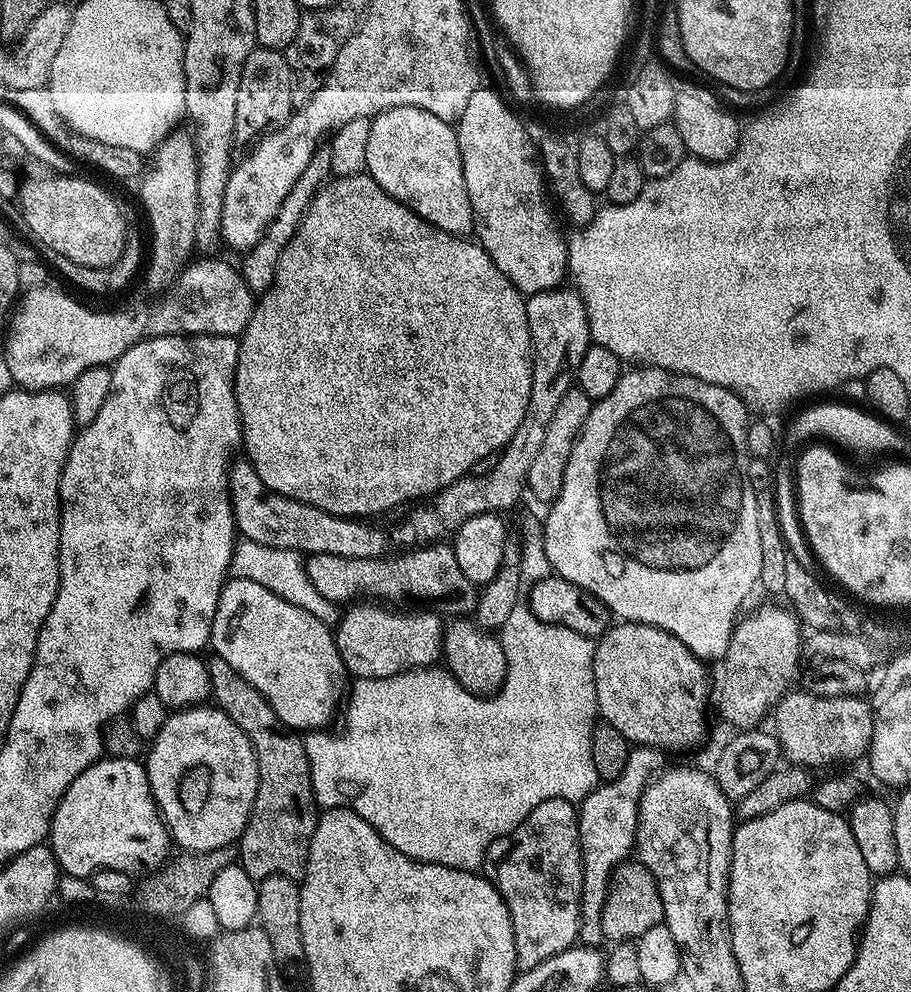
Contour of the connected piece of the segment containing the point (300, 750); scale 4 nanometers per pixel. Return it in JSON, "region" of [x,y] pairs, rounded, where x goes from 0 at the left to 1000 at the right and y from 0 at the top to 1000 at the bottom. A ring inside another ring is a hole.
{"region":[[[236,659],[229,662],[226,668],[228,678],[233,680],[232,705],[236,713],[243,714],[270,740],[283,768],[283,796],[274,825],[261,848],[261,870],[280,889],[301,881],[328,888],[338,872],[340,849],[349,826],[334,747],[307,727],[294,705],[274,692],[274,688],[270,688],[270,683],[248,667],[248,663]]]}

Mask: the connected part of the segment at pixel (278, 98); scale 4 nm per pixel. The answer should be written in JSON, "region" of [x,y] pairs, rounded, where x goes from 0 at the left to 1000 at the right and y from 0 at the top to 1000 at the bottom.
{"region":[[[280,47],[277,49],[274,58],[266,67],[266,83],[261,83],[261,115],[257,117],[258,144],[276,146],[284,142],[291,135],[307,129],[322,115],[321,105],[321,73],[322,66],[316,64],[315,55],[302,48]]]}

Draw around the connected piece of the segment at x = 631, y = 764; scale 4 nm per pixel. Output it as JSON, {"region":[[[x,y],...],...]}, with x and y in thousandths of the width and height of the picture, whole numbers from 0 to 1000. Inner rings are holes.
{"region":[[[695,753],[687,764],[687,772],[683,772],[683,780],[673,786],[655,789],[650,799],[636,807],[637,868],[641,870],[634,945],[638,953],[659,954],[664,951],[661,917],[667,891],[672,888],[673,877],[695,862],[698,855],[698,833],[701,830],[701,806],[718,780],[730,773],[729,762],[730,759],[723,754]]]}

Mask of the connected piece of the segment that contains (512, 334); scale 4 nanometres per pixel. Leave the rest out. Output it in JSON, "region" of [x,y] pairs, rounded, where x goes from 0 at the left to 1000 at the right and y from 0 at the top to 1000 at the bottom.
{"region":[[[403,175],[368,178],[363,183],[357,184],[356,189],[348,194],[338,210],[338,215],[334,217],[333,224],[327,228],[323,240],[318,240],[318,244],[310,252],[301,284],[284,299],[270,333],[262,340],[262,345],[263,356],[259,366],[258,392],[266,428],[266,448],[269,453],[272,451],[271,463],[295,494],[305,497],[305,499],[315,500],[318,504],[329,504],[333,508],[344,508],[347,512],[368,520],[408,522],[404,520],[413,520],[416,516],[426,516],[429,512],[437,511],[438,508],[445,507],[443,509],[447,509],[449,506],[473,501],[475,498],[485,495],[490,490],[494,490],[503,482],[514,480],[521,473],[526,464],[543,461],[557,450],[560,442],[564,442],[569,429],[573,429],[584,396],[584,338],[582,337],[580,318],[577,317],[576,295],[570,294],[558,283],[558,277],[551,272],[547,272],[547,268],[538,260],[538,256],[521,241],[499,238],[472,224],[468,224],[452,210],[447,210],[442,204],[435,202],[428,196],[424,196],[424,192],[419,192],[419,188],[415,188],[415,183],[411,183],[411,179]]]}

